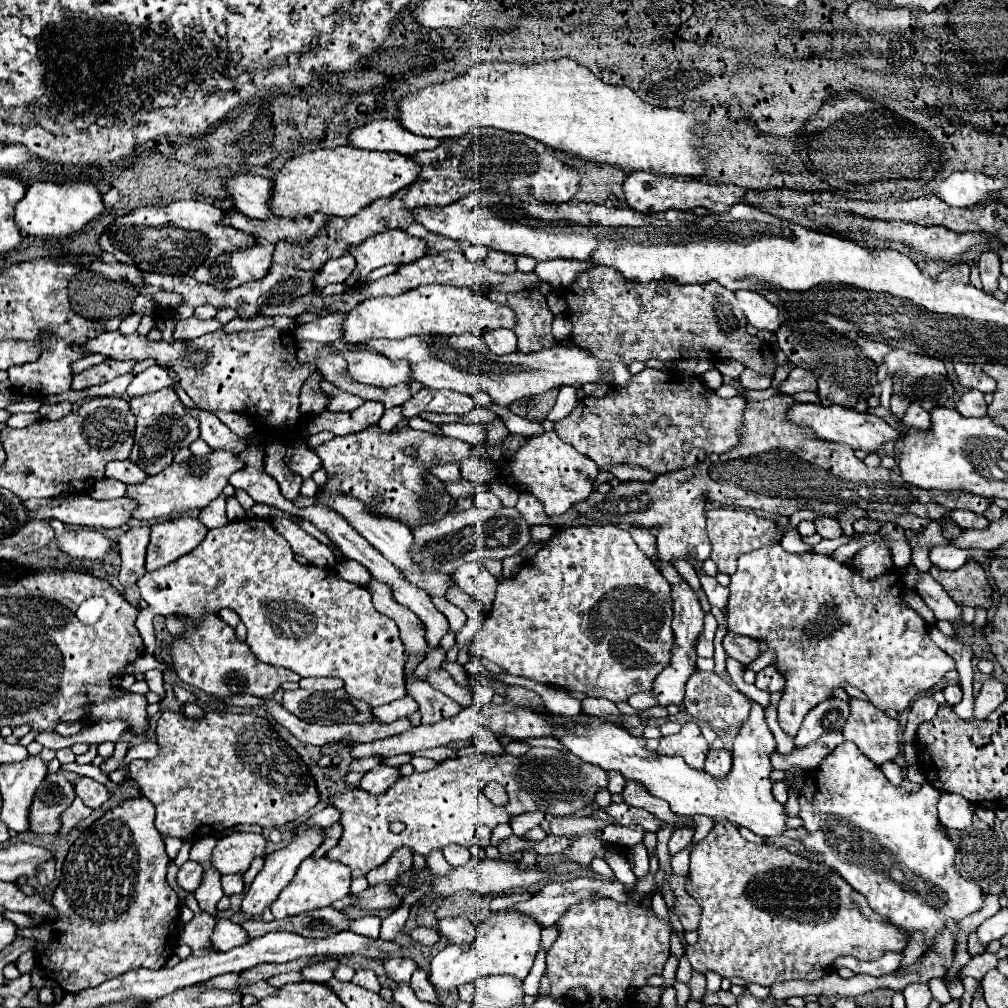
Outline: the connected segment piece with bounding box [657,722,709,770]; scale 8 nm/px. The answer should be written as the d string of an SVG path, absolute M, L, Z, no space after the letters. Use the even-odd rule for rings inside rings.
M685 722L681 726L681 732L671 734L671 736L661 736L657 750L667 756L677 754L687 762L687 766L691 766L695 770L703 770L705 756L709 752L709 744L705 742L697 722Z

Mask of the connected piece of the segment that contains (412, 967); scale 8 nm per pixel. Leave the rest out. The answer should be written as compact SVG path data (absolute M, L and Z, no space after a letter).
M389 958L385 962L385 972L395 982L409 982L409 978L415 970L417 970L417 964L409 958Z

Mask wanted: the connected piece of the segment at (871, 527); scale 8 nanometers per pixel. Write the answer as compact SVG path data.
M862 518L854 522L853 528L856 533L877 533L881 524L875 520Z

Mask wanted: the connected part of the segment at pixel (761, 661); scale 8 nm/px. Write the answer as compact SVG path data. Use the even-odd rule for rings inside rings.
M767 650L762 653L755 661L746 666L747 669L753 670L755 673L761 671L763 668L771 665L772 661L775 659L775 652L772 650Z

